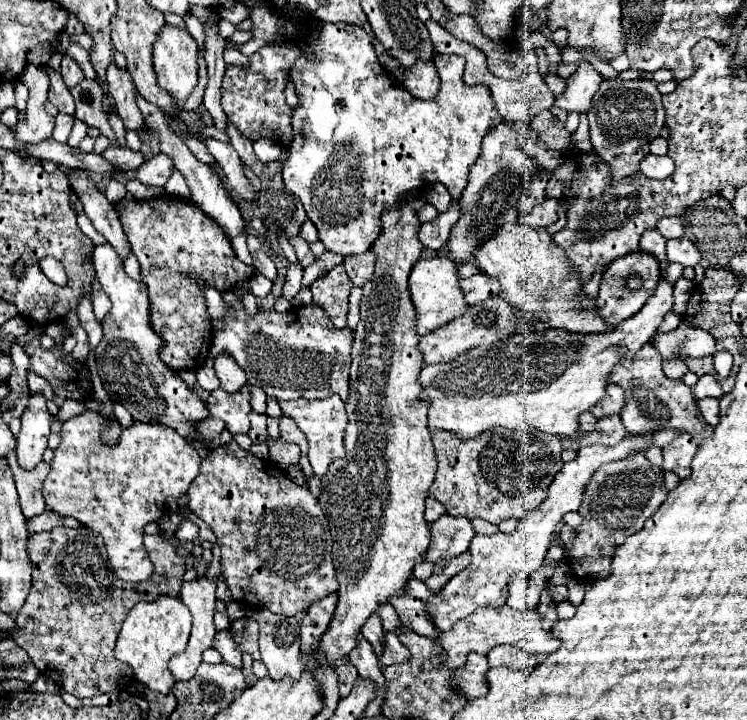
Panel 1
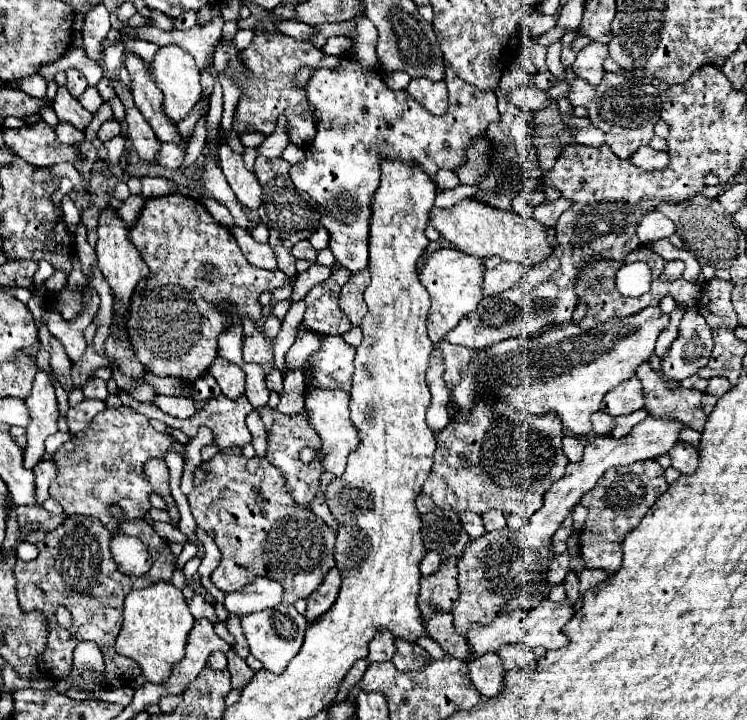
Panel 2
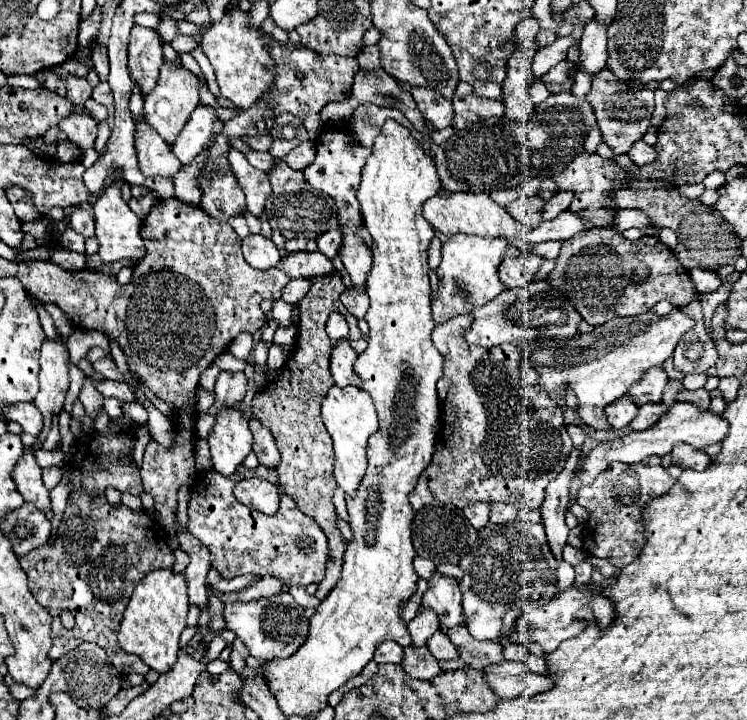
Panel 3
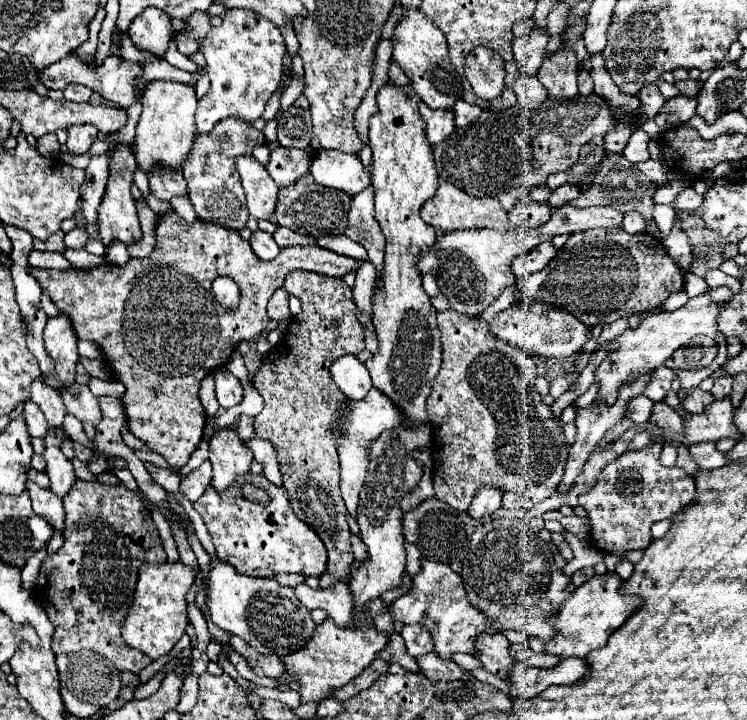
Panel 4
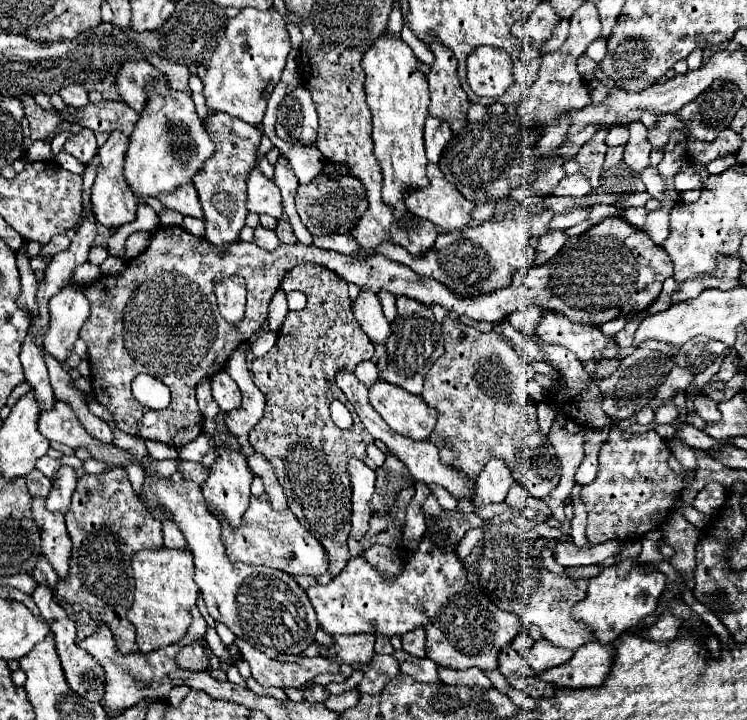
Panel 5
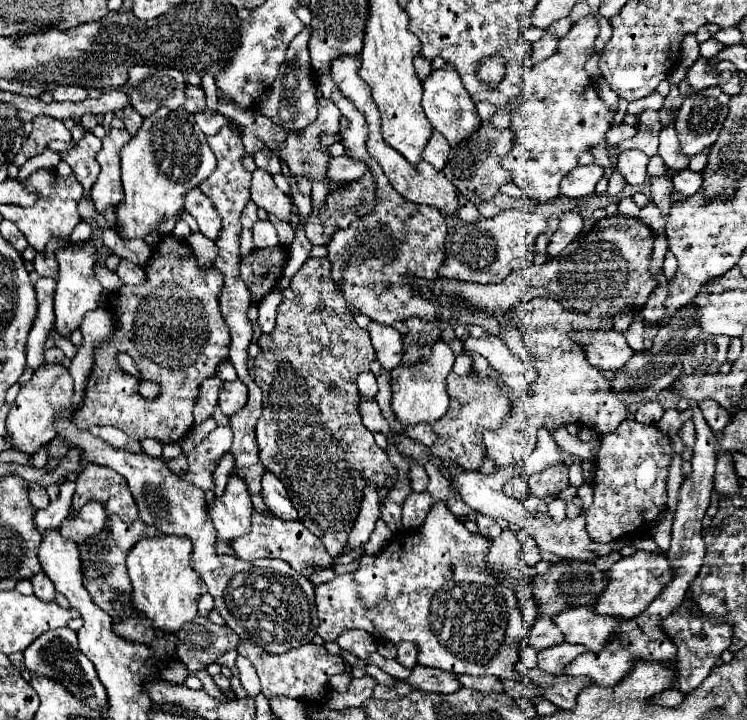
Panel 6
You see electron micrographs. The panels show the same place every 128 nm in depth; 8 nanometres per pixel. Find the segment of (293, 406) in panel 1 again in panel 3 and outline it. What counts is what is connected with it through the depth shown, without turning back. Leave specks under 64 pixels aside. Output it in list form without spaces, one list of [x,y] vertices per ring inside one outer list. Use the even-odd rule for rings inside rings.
[[[332,386],[326,398],[322,400],[322,422],[334,444],[334,476],[338,486],[354,496],[360,484],[360,476],[366,468],[366,442],[372,432],[378,428],[378,416],[372,400],[368,400],[366,392],[360,392],[356,386],[338,388]]]

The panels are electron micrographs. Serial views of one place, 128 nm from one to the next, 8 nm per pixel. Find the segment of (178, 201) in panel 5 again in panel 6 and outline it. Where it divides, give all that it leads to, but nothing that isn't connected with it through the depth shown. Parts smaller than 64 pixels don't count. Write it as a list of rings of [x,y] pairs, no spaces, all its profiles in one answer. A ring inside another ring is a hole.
[[[192,188],[184,194],[184,210],[188,210],[194,220],[198,222],[198,230],[206,236],[216,240],[220,234],[220,216],[216,208],[212,208],[212,202],[200,192],[200,188]]]

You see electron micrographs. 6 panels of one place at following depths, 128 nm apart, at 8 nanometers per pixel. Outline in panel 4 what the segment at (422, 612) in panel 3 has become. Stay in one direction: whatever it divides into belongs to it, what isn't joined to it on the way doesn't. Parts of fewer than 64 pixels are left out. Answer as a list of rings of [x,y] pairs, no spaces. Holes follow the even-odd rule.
[[[422,624],[404,626],[402,638],[406,640],[408,654],[414,656],[414,658],[420,656],[420,654],[426,654],[426,652],[432,652],[432,650],[434,650],[434,640],[432,640],[428,628],[422,626]]]

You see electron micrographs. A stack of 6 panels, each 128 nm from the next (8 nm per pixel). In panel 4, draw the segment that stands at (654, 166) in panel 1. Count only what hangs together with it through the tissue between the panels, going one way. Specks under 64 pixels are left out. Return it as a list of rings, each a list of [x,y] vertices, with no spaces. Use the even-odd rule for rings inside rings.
[[[638,128],[638,130],[630,136],[630,140],[628,140],[628,144],[626,144],[624,152],[622,152],[624,158],[630,160],[630,162],[634,162],[634,164],[648,160],[648,158],[650,158],[650,154],[648,154],[648,142],[650,142],[648,134]]]

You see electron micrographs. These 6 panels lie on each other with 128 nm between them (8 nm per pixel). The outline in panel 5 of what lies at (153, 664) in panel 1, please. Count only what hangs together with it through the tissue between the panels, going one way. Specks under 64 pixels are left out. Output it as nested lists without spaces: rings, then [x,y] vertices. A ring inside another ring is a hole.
[[[142,550],[132,558],[134,568],[134,602],[128,610],[128,620],[136,628],[136,644],[140,652],[154,652],[184,638],[190,626],[190,610],[196,606],[198,588],[194,582],[192,554],[186,550]]]

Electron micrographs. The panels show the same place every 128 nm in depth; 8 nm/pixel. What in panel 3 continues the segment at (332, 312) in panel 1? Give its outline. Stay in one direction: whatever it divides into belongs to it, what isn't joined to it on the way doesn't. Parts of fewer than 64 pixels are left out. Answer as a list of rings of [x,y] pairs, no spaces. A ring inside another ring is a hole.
[[[324,274],[312,278],[312,288],[308,290],[308,296],[300,300],[298,340],[292,346],[292,354],[286,360],[284,368],[280,370],[278,380],[260,390],[252,400],[252,414],[256,414],[258,420],[272,432],[278,444],[280,462],[276,468],[278,468],[278,482],[284,488],[284,494],[290,496],[306,516],[312,516],[328,536],[330,554],[326,562],[326,576],[316,590],[318,600],[324,600],[340,580],[342,556],[346,544],[340,530],[336,528],[336,510],[332,504],[332,494],[336,488],[336,480],[332,476],[334,468],[332,440],[320,420],[320,404],[328,394],[328,390],[334,386],[332,376],[328,372],[328,360],[334,344],[326,334],[328,316],[332,312],[340,312],[350,326],[350,340],[362,338],[356,318],[350,316],[348,310],[340,304],[340,292],[344,292],[344,288],[346,286],[338,274]]]

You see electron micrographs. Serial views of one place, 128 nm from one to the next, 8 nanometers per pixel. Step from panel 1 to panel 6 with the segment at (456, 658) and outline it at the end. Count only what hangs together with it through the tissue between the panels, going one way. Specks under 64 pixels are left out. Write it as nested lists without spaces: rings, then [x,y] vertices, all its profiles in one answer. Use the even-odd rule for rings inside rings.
[[[638,550],[628,558],[620,558],[608,572],[604,572],[604,578],[608,580],[604,592],[594,604],[594,612],[602,616],[612,616],[618,620],[630,620],[642,614],[648,604],[660,594],[660,588],[672,580],[672,568],[668,564],[666,554],[652,554]]]

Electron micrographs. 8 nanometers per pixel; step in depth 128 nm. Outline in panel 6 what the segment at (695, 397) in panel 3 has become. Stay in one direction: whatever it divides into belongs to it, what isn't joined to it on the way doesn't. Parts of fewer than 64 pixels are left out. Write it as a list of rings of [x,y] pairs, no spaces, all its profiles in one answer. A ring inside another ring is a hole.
[[[702,400],[702,402],[698,402],[698,406],[702,408],[702,414],[704,414],[708,426],[710,426],[714,432],[724,430],[726,424],[730,422],[728,410],[720,408],[720,404],[718,404],[716,400]]]

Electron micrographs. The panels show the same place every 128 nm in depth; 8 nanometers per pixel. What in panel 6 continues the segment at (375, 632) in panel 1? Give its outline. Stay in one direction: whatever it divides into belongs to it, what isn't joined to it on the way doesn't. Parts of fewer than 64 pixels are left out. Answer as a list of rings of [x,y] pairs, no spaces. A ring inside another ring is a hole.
[[[416,664],[412,668],[412,674],[406,680],[412,688],[420,688],[424,692],[442,692],[442,694],[452,694],[460,688],[456,684],[456,674],[438,670],[438,668],[428,668],[422,664]]]

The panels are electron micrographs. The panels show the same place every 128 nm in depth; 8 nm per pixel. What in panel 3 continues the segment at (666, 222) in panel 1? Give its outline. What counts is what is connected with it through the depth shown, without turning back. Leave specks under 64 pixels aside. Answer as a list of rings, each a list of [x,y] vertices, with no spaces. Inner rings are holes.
[[[618,210],[616,214],[616,228],[618,230],[628,230],[628,228],[638,228],[646,236],[658,236],[658,230],[652,226],[648,216],[640,210]]]

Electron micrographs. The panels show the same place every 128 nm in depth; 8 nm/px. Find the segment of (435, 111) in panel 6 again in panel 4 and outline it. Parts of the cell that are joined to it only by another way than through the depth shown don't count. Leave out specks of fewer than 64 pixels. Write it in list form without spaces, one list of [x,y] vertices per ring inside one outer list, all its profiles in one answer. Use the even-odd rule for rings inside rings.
[[[404,8],[402,18],[394,26],[392,34],[394,42],[394,52],[392,52],[392,62],[396,62],[402,72],[408,74],[412,88],[418,92],[418,96],[430,106],[430,108],[442,108],[442,110],[452,110],[456,100],[462,94],[462,80],[452,66],[448,58],[448,46],[444,34],[434,26],[434,22],[418,12],[416,8]]]

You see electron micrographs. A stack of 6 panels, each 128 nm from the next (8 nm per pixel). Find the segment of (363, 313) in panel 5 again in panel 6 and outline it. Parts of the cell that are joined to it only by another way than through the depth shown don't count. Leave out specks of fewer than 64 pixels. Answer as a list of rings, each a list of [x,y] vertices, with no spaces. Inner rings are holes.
[[[374,320],[368,324],[368,334],[372,340],[372,346],[376,350],[376,360],[380,362],[380,366],[384,370],[392,370],[398,368],[402,364],[402,334],[398,330],[394,330],[392,326],[384,326],[384,324],[376,324]]]

